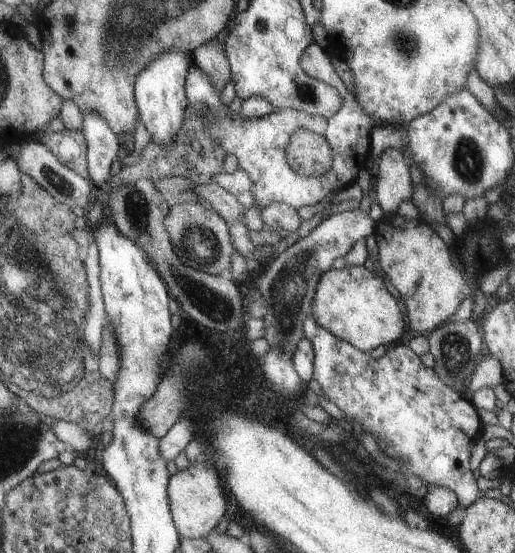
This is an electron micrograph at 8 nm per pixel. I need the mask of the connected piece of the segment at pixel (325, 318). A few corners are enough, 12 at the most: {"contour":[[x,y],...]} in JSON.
{"contour":[[364,265],[330,269],[312,316],[367,353],[404,332]]}

